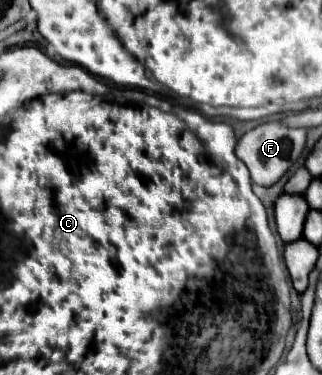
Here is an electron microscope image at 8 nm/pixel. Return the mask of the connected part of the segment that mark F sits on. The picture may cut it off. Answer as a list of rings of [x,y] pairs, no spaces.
[[[270,121],[240,137],[236,145],[236,157],[244,161],[256,185],[268,187],[274,185],[290,169],[290,165],[300,157],[304,145],[306,145],[306,129],[290,129],[284,127],[280,121]]]

